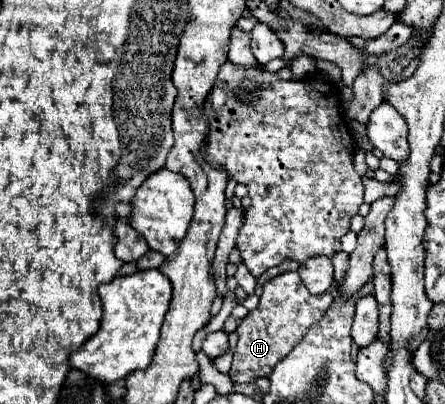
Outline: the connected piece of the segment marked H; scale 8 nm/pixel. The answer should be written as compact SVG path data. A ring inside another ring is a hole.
M287 271L263 285L263 293L257 309L253 309L237 327L239 341L233 353L233 365L229 377L235 383L251 383L257 377L269 377L279 361L283 361L313 327L323 313L333 303L331 293L323 293L319 297L311 295L303 285L297 271Z

